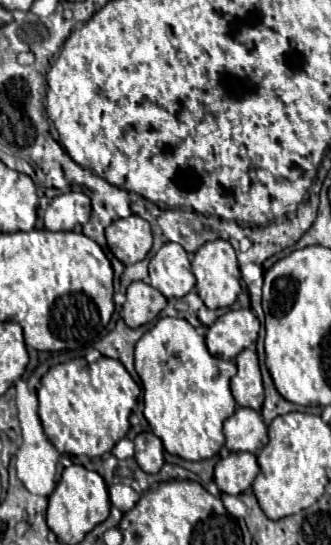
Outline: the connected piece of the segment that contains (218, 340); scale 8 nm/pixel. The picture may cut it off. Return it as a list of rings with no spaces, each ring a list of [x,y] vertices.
[[[248,308],[228,310],[208,328],[206,346],[212,356],[234,360],[242,350],[256,342],[258,332],[260,320]]]

